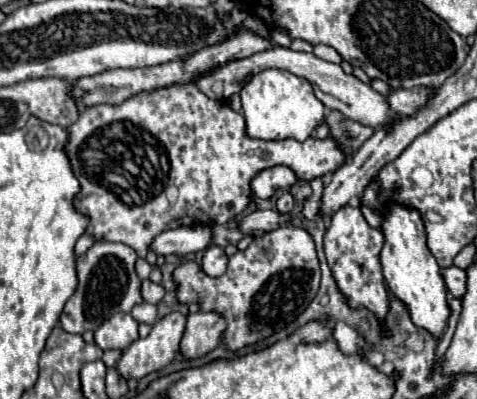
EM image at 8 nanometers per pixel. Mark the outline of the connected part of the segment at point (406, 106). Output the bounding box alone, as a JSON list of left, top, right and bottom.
[387,87,431,115]

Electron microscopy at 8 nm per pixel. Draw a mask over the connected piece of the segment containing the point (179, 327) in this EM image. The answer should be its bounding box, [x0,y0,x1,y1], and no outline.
[115,313,187,379]

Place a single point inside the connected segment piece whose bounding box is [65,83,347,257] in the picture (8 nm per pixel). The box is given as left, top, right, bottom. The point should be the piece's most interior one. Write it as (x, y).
(127, 157)

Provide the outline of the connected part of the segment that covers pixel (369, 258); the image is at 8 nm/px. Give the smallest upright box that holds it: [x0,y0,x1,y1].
[323,207,389,323]

